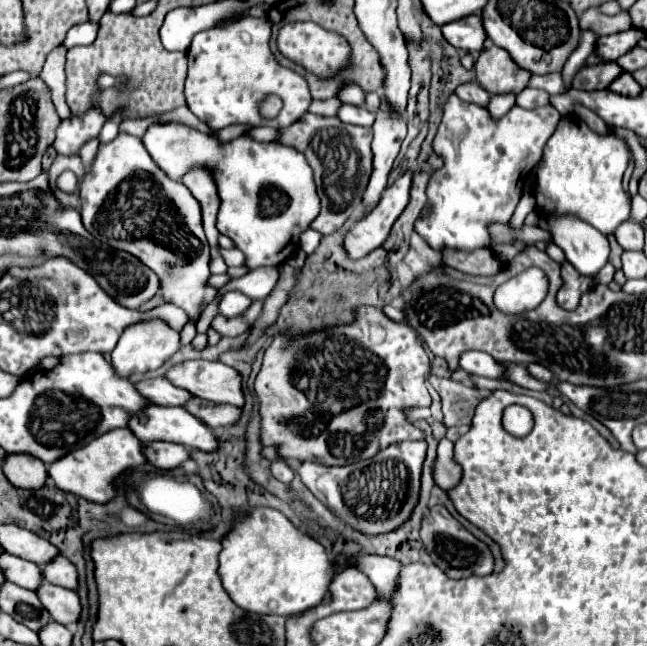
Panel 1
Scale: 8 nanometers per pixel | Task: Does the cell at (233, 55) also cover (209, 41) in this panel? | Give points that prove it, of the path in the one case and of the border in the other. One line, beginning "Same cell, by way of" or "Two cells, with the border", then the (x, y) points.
Same cell, by way of (218, 55)

